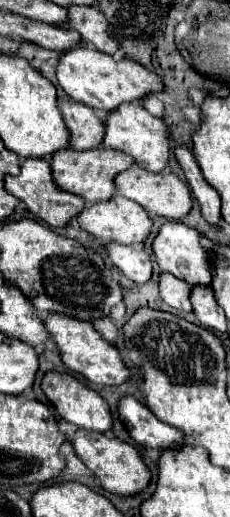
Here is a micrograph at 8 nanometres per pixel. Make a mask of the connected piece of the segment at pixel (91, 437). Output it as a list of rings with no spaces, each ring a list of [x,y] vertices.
[[[77,430],[71,438],[71,446],[77,454],[77,458],[101,480],[101,486],[107,492],[113,494],[121,494],[121,496],[129,496],[129,494],[137,494],[141,490],[147,488],[151,474],[147,470],[147,466],[143,464],[139,452],[127,444],[121,442],[117,438],[107,438],[101,432],[91,432],[91,430]]]

